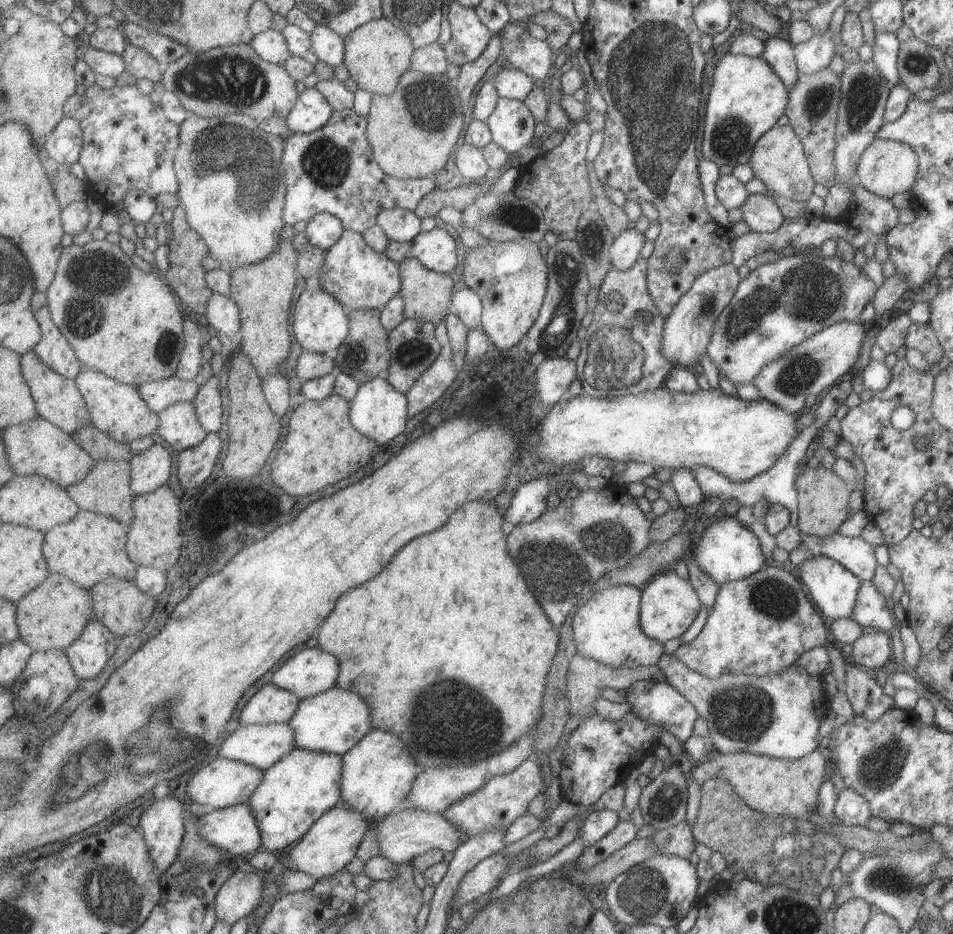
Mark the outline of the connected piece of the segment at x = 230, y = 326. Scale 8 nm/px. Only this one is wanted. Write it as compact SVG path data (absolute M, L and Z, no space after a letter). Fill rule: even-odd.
M216 293L209 306L207 318L210 332L232 336L242 334L242 312L238 302L231 296Z

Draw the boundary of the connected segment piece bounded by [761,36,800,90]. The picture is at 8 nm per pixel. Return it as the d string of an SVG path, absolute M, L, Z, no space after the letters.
M767 36L761 57L776 72L788 90L796 83L800 74L793 46L788 39Z

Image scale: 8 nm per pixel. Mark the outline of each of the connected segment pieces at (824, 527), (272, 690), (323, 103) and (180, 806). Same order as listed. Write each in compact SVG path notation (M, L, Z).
M818 466L798 474L795 481L799 498L799 522L797 528L803 535L826 538L838 533L838 528L847 520L852 489L831 469Z
M273 680L262 689L260 689L248 702L242 711L242 725L257 725L270 723L285 723L297 715L298 709L301 707L302 698L295 692L278 686Z
M307 88L288 116L287 124L294 133L312 133L325 128L335 114L334 106L318 88Z
M168 795L151 804L141 818L140 826L144 830L150 852L163 872L181 857L187 833L184 814L184 802Z

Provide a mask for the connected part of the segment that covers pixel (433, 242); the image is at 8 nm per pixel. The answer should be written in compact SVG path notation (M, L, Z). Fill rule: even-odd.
M436 228L409 242L392 241L387 254L400 264L411 258L419 258L427 268L454 276L456 268L462 264L458 260L461 250L452 234L444 228Z

